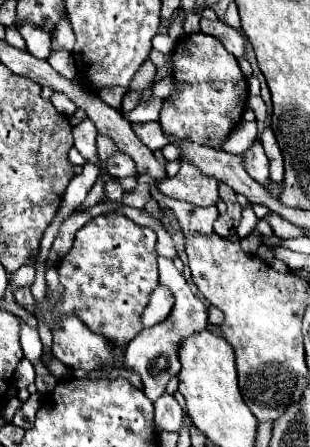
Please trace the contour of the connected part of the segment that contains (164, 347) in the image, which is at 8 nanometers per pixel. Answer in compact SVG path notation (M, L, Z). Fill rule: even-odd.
M159 257L159 281L173 289L173 293L175 293L175 309L171 311L171 317L167 317L167 321L155 325L153 329L141 331L127 345L127 349L125 349L125 365L123 365L123 367L133 369L133 371L137 371L141 375L143 393L151 401L157 401L159 395L165 393L165 385L169 383L169 379L179 373L179 369L181 369L181 363L179 363L181 341L191 337L197 331L205 331L207 329L207 309L205 309L205 305L201 303L201 299L197 299L191 293L185 277L175 269L175 265L169 259L163 259L163 257ZM161 355L163 355L163 369L161 369L161 361L159 361Z

